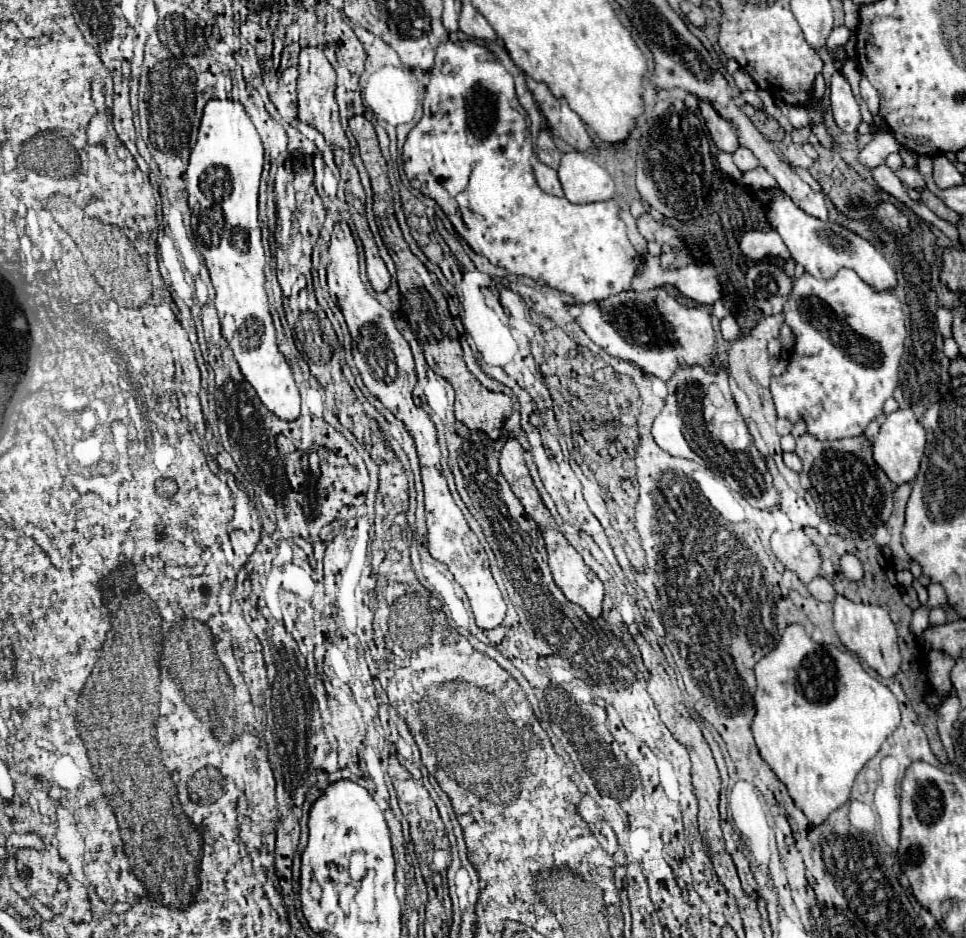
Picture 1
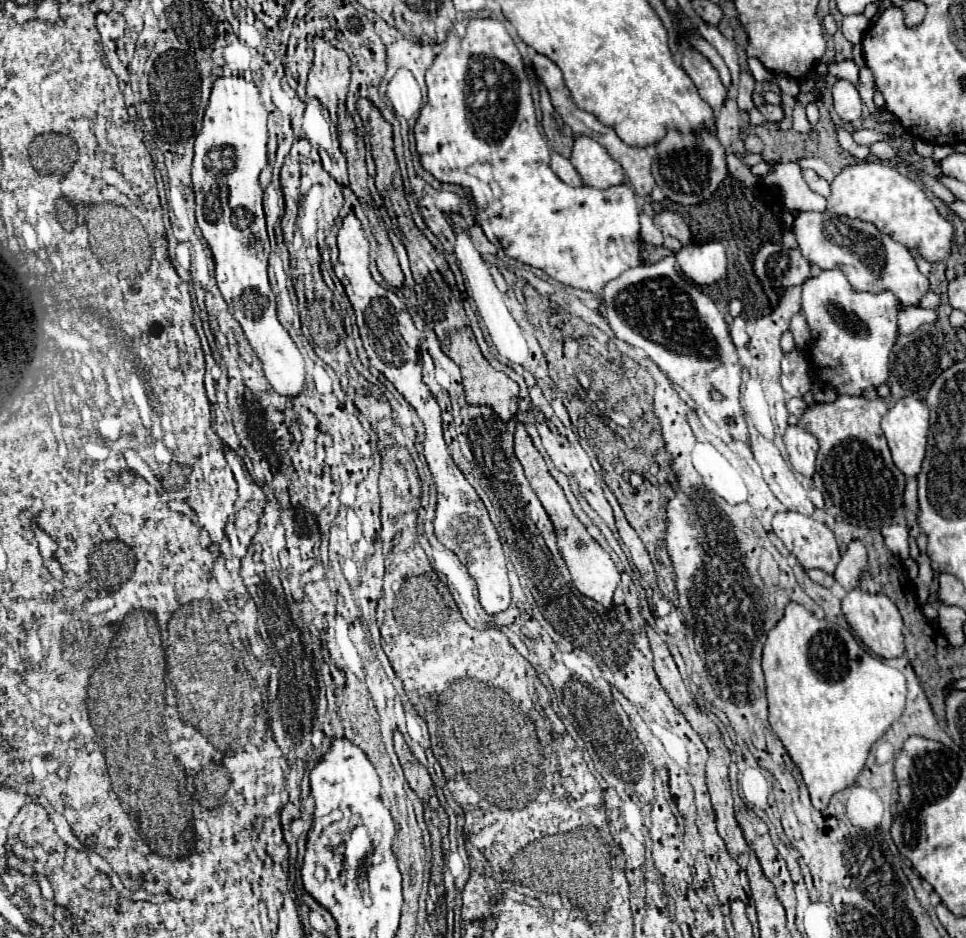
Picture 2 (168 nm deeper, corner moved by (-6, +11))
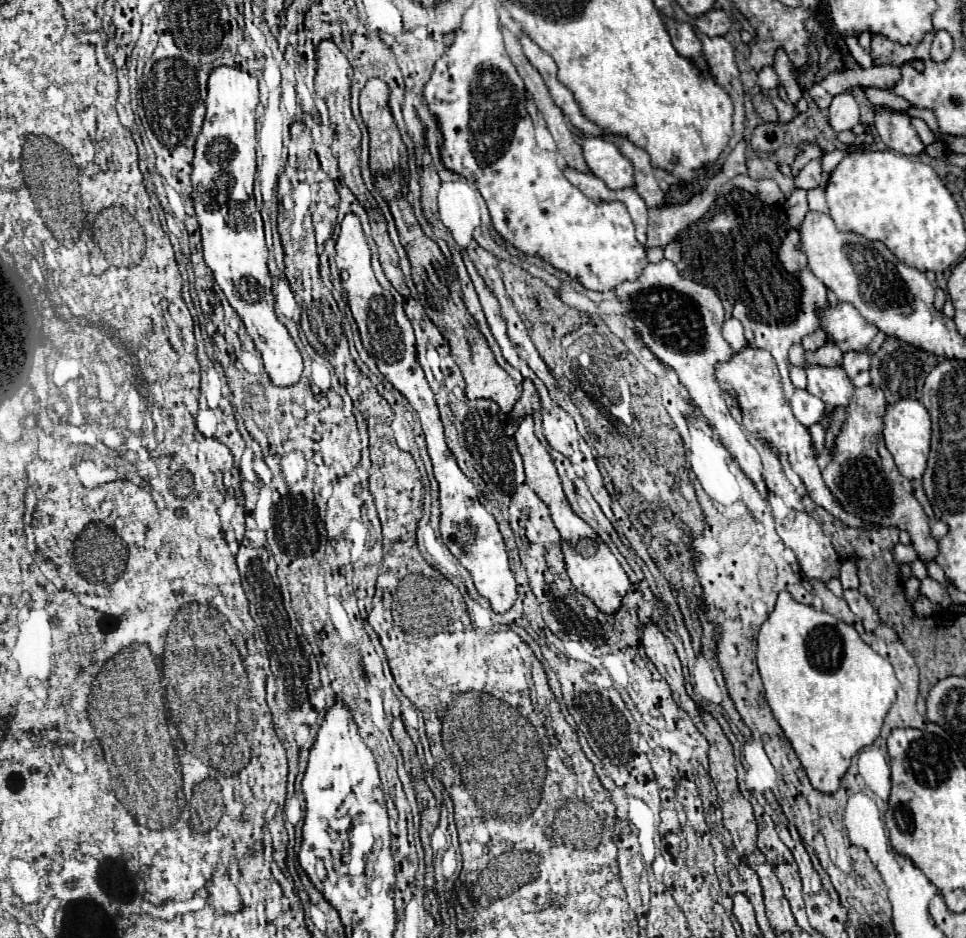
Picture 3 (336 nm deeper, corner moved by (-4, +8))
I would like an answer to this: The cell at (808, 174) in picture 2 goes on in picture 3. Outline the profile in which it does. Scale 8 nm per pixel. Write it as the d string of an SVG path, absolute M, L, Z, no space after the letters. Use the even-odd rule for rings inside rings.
M810 161L795 177L795 185L800 189L814 189L820 185L820 175L822 175L820 161Z

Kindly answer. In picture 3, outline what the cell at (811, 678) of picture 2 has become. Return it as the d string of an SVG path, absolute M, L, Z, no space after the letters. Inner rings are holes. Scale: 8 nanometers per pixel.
M782 591L782 593L778 595L778 601L776 601L774 611L770 613L770 617L766 619L766 623L762 625L762 629L760 629L760 633L758 633L758 669L760 669L760 677L762 677L762 683L764 683L764 689L766 689L766 701L768 701L770 709L772 709L772 715L774 715L774 719L778 721L778 725L782 727L782 731L784 731L784 735L788 737L790 745L794 747L794 751L796 751L796 755L798 755L798 759L800 759L800 763L802 763L802 767L804 767L804 771L806 771L806 775L808 775L812 787L814 787L816 791L824 793L824 795L836 793L838 787L840 787L842 777L846 775L846 771L848 771L848 767L850 767L852 757L854 757L858 751L862 751L864 747L868 747L868 745L872 745L872 743L876 741L876 737L880 735L880 729L882 729L882 721L884 721L886 713L890 711L890 707L892 707L894 701L896 701L896 693L898 693L898 689L900 689L900 681L898 681L896 675L894 675L894 667L892 667L886 659L882 659L878 653L874 653L874 651L860 639L860 635L856 633L856 629L854 629L852 625L846 625L844 621L838 621L836 617L832 617L832 615L826 613L826 611L814 611L810 605L796 603L796 601L790 597L790 593Z

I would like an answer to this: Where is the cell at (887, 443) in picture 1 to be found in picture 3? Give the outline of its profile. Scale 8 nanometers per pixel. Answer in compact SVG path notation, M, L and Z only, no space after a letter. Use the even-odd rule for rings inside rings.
M902 399L888 407L884 415L884 441L894 457L898 471L906 479L920 479L926 469L926 459L930 451L930 415L928 411L912 399Z

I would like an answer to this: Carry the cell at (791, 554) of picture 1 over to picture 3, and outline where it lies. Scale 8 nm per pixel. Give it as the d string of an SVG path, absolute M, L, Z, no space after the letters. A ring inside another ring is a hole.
M790 511L784 519L776 519L776 533L784 541L784 545L794 551L806 577L818 579L822 583L830 581L832 577L838 577L840 557L836 555L836 551L830 543L830 537L826 537L822 531L822 525L816 523L812 517L808 517L804 511Z

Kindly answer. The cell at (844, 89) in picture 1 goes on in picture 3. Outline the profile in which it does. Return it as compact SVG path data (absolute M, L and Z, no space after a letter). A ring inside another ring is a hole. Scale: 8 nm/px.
M840 93L832 99L828 107L828 121L836 133L852 129L854 125L860 123L860 111L858 103L850 93Z

